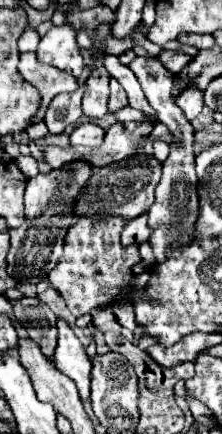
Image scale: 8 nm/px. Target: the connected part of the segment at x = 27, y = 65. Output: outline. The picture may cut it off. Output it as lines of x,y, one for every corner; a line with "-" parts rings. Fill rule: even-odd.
25,52
21,54
21,62
19,62
19,72
23,76
23,80
27,80
29,84
33,84
39,92
43,102
39,107
39,114
34,116
34,122
40,122
44,119
46,110
51,104
51,100
61,94
61,92
73,92
77,90
77,78
73,78
71,74
43,64
35,52

